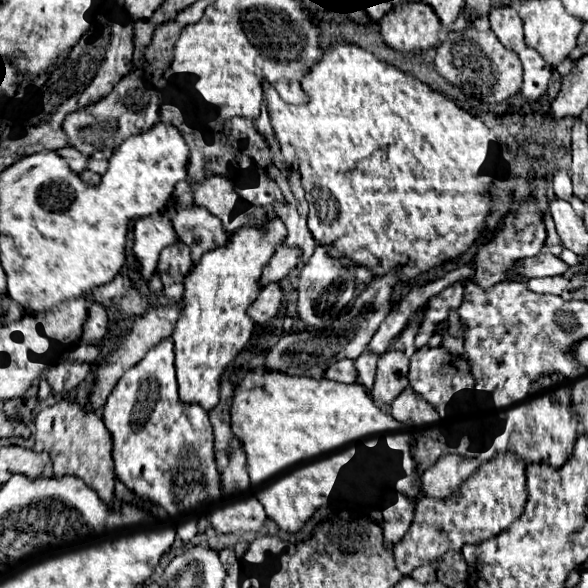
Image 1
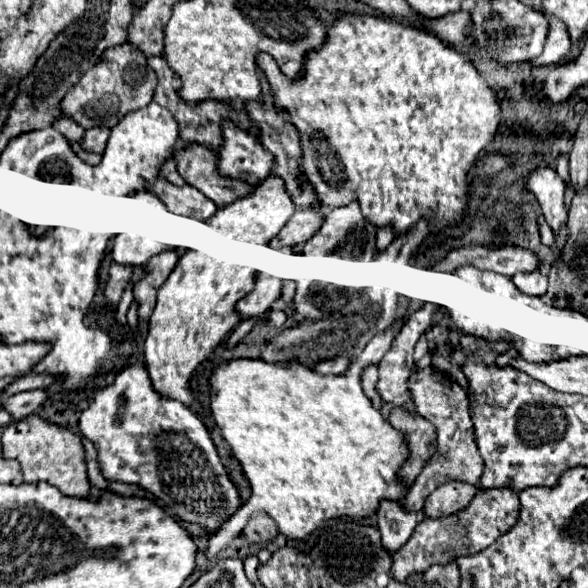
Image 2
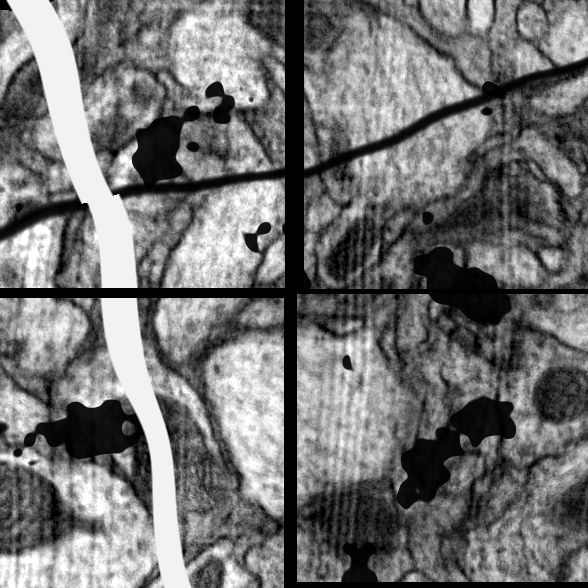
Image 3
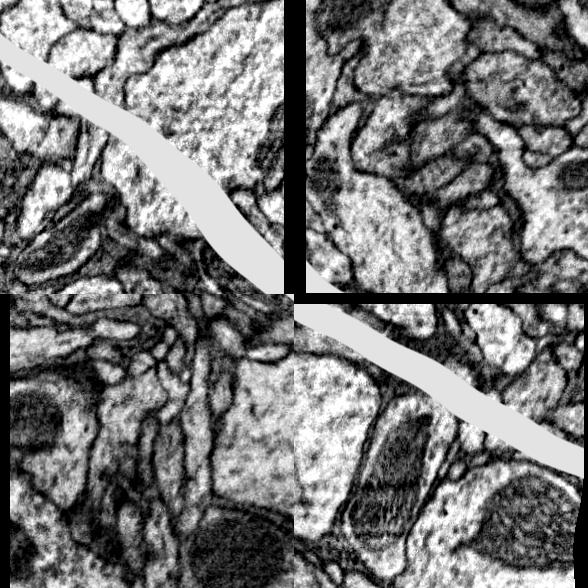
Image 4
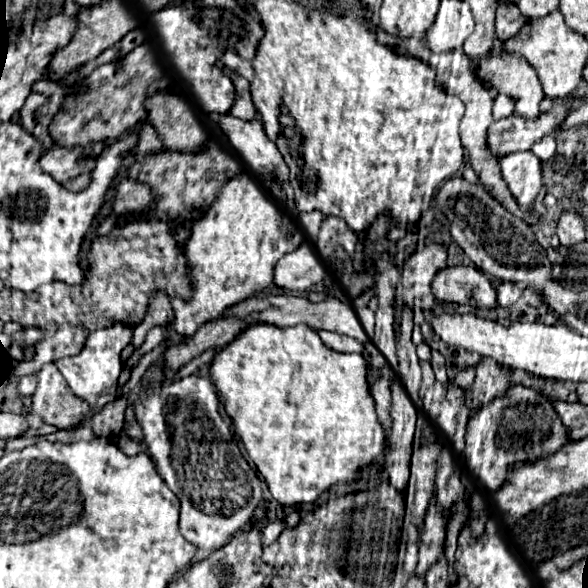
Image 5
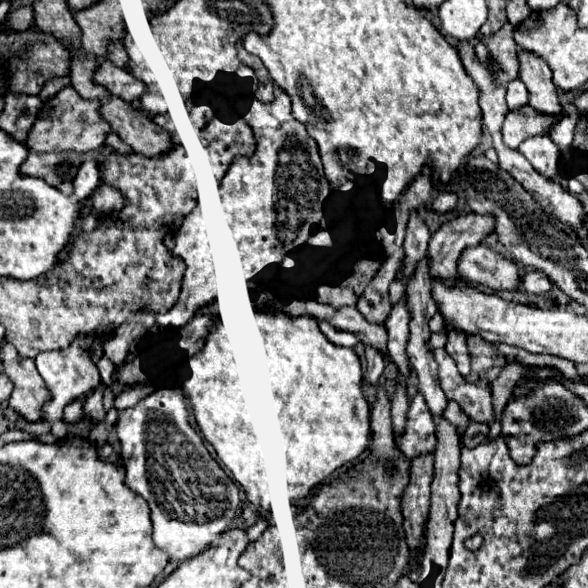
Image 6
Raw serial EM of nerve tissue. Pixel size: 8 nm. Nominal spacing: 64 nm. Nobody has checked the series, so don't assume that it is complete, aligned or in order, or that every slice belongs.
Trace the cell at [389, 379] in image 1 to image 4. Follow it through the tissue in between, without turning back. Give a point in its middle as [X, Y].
[161, 295]

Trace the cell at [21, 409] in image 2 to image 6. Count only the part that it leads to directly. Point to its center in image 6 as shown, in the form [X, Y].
[0, 389]

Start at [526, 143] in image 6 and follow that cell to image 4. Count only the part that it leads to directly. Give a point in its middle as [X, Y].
[50, 189]

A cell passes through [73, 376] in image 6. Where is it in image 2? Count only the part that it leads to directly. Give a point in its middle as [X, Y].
[39, 265]

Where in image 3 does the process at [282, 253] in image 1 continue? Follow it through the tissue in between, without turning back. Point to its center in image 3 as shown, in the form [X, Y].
[321, 211]

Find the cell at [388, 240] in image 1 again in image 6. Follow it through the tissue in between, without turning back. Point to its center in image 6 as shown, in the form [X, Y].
[382, 93]

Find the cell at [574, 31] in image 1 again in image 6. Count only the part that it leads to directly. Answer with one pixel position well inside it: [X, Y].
[571, 52]

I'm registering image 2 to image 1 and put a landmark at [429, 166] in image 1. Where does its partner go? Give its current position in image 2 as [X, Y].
[442, 139]

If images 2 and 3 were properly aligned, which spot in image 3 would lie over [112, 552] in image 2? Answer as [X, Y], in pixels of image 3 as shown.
[100, 527]

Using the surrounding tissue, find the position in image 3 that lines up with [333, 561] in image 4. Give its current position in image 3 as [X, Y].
[250, 528]

